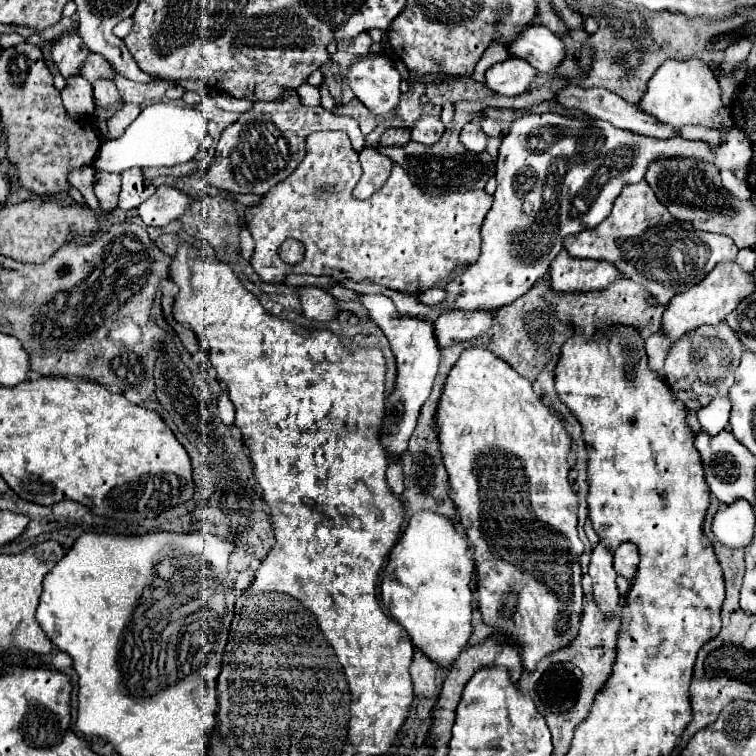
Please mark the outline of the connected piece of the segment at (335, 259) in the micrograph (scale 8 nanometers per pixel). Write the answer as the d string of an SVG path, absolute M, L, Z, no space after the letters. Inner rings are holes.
M316 132L308 136L306 158L294 170L290 178L276 184L260 202L246 206L242 212L244 224L250 230L256 246L250 258L254 272L272 286L282 286L288 274L312 274L312 276L334 276L338 280L356 280L382 284L386 288L422 294L422 290L440 286L450 278L454 268L470 266L478 258L480 250L480 224L492 207L492 196L484 190L468 190L452 194L448 198L430 198L418 190L408 174L400 166L392 164L388 182L372 194L368 200L352 198L352 186L360 180L358 152L352 150L344 132ZM286 238L296 238L306 246L304 260L300 264L284 264L278 256L278 248Z

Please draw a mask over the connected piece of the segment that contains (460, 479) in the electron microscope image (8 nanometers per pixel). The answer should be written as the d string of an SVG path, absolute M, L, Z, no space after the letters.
M472 346L468 350L462 352L460 360L452 366L448 378L446 378L446 386L444 392L440 396L440 404L438 404L438 412L436 412L436 420L434 420L434 428L438 432L440 438L440 450L444 456L444 464L450 476L450 498L456 504L456 510L460 514L460 522L468 532L470 538L470 546L474 548L474 562L476 562L476 592L478 592L478 608L482 614L484 624L492 626L494 630L500 630L502 634L506 634L516 648L520 648L520 660L522 660L522 668L526 672L532 672L536 668L536 664L546 658L548 654L554 654L556 650L562 650L564 646L568 646L572 642L572 638L576 638L578 634L578 626L580 626L580 614L582 614L582 586L580 586L580 578L582 578L582 570L580 570L580 554L584 550L584 544L578 538L578 498L572 490L572 484L568 482L568 472L570 466L566 464L568 452L570 452L570 436L562 426L562 420L556 416L556 412L546 406L542 402L540 396L536 396L532 384L528 380L524 380L516 370L512 370L504 360L500 360L498 356L494 356L490 350L486 348L478 348Z

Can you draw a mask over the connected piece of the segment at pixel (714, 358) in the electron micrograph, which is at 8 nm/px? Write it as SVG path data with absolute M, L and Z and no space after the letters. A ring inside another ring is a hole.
M720 322L716 326L700 326L688 334L684 334L678 342L670 346L666 364L664 364L664 378L666 384L678 392L678 390L690 390L698 396L726 396L730 386L734 384L734 372L740 364L742 354L742 342L736 338L736 334L730 330L726 322Z

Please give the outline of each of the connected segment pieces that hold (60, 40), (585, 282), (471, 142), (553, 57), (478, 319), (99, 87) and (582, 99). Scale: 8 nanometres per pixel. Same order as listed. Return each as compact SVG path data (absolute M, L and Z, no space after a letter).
M64 32L52 42L52 60L58 64L58 70L70 78L78 74L80 64L86 60L88 48L84 48L84 42L78 34Z
M564 250L552 260L550 282L554 290L602 290L610 282L622 278L620 272L604 260L574 260Z
M468 122L468 126L464 126L464 130L460 132L460 140L470 152L482 152L486 148L488 136L476 122Z
M528 24L524 26L522 34L518 34L510 42L508 52L510 56L532 62L532 66L536 66L538 72L548 72L548 70L554 70L562 62L564 44L546 26Z
M448 310L434 322L434 332L440 348L470 342L484 334L492 326L492 318L496 312L492 310Z
M100 78L94 82L94 96L96 96L96 104L100 106L110 106L116 100L120 100L120 94L110 78Z
M564 86L558 90L558 94L554 96L554 100L564 106L564 108L578 108L582 112L586 112L592 118L600 118L610 122L616 128L626 128L632 132L640 132L646 136L654 136L654 138L672 138L678 134L676 128L662 124L660 120L656 120L654 116L648 116L646 112L642 112L636 104L628 104L626 100L622 100L618 94L604 90L604 88L582 88L582 86Z

